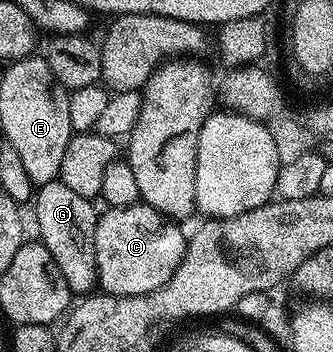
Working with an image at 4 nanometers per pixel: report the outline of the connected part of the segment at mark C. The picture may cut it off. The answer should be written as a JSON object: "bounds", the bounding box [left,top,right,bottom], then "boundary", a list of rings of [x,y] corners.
{"bounds":[95,201,187,298],"boundary":[[[142,201],[127,208],[108,207],[98,217],[95,228],[95,264],[100,289],[126,298],[149,294],[165,286],[185,255],[187,234],[177,226],[180,225],[176,221],[167,220],[164,214]]]}

